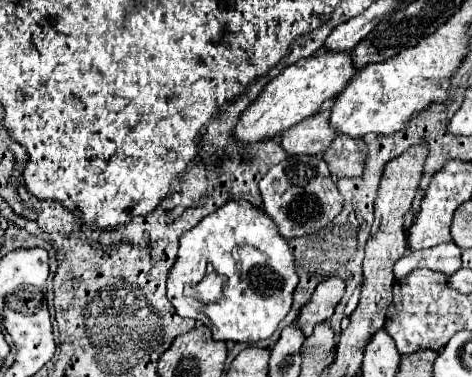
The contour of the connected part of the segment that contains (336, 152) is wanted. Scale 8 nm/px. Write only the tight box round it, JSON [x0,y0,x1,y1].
[323,134,367,180]

